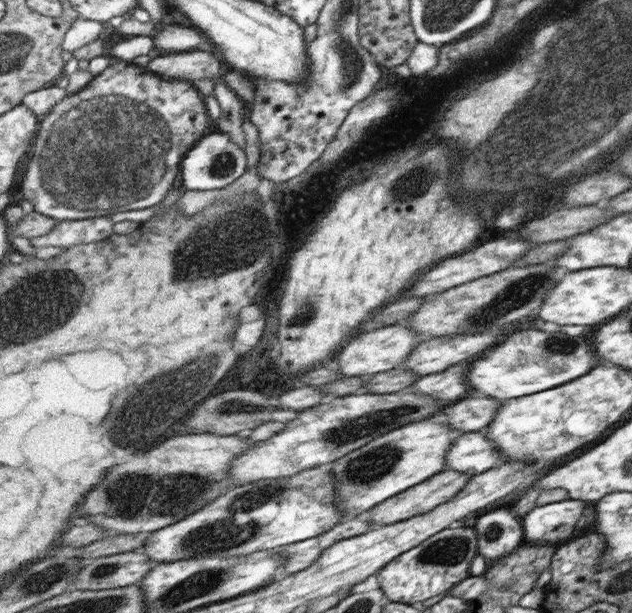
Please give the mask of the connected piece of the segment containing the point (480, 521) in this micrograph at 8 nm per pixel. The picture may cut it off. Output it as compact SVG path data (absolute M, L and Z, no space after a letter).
M509 506L477 514L473 529L477 535L481 535L481 539L477 537L478 545L481 545L479 555L487 563L509 557L525 542L523 524L517 517L513 517Z

